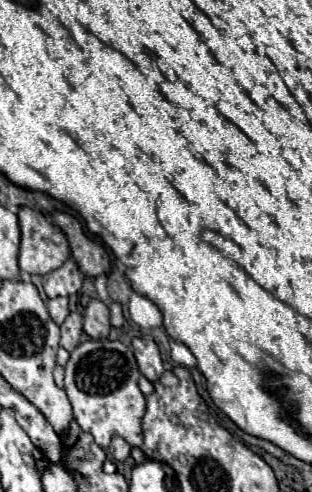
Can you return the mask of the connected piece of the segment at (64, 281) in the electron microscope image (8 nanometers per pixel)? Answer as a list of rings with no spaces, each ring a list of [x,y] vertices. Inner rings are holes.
[[[69,258],[61,268],[49,272],[43,278],[43,288],[45,288],[47,298],[77,294],[81,286],[83,286],[83,274],[73,258]]]

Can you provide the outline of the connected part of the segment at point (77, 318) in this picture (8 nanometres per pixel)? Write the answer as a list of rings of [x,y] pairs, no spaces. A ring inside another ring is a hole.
[[[71,312],[67,320],[61,324],[61,346],[71,352],[77,348],[83,334],[83,316],[79,312]]]

